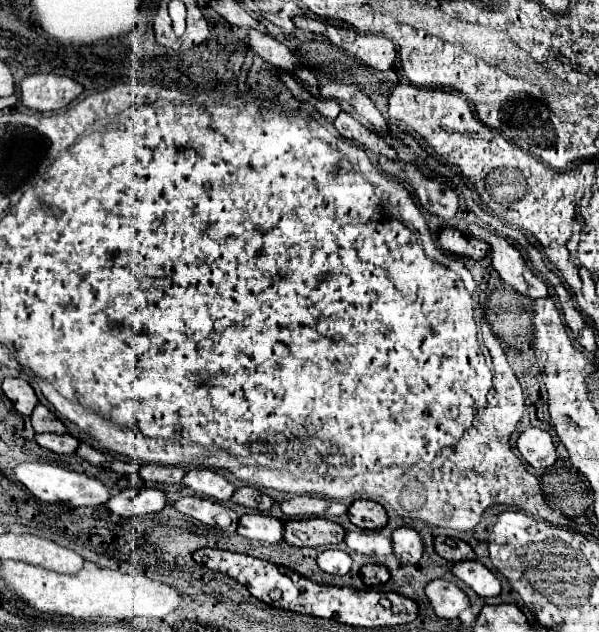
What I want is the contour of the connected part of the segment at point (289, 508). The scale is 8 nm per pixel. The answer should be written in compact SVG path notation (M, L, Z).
M295 496L281 502L281 510L287 518L325 518L329 500L315 496Z

